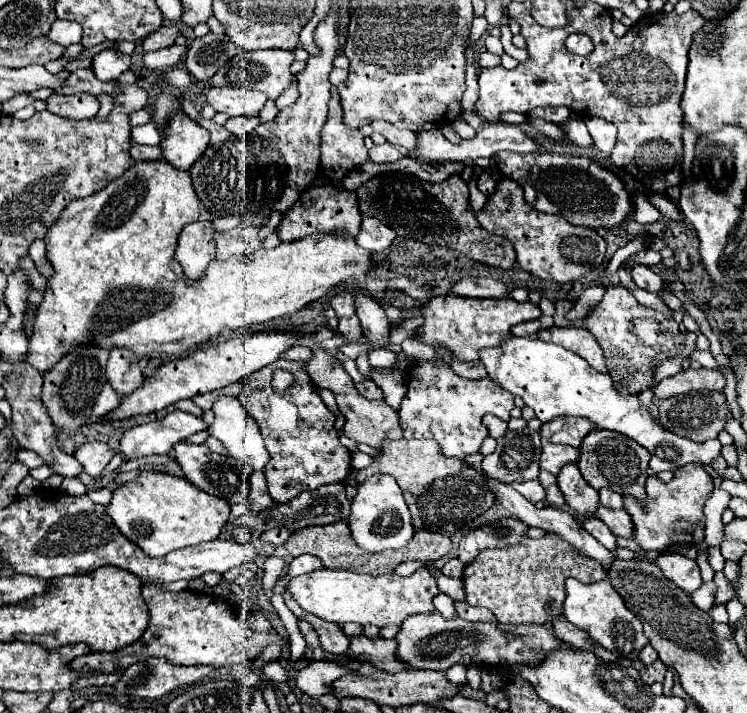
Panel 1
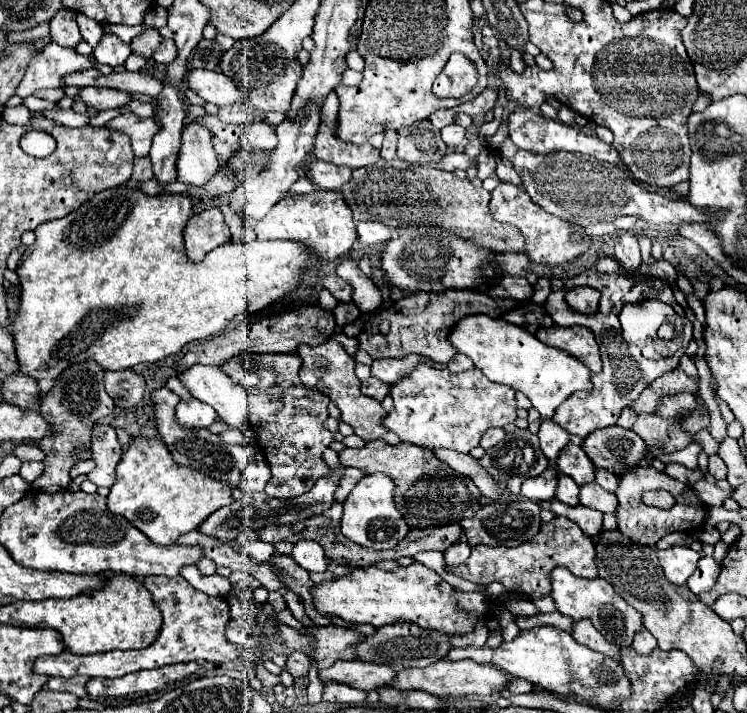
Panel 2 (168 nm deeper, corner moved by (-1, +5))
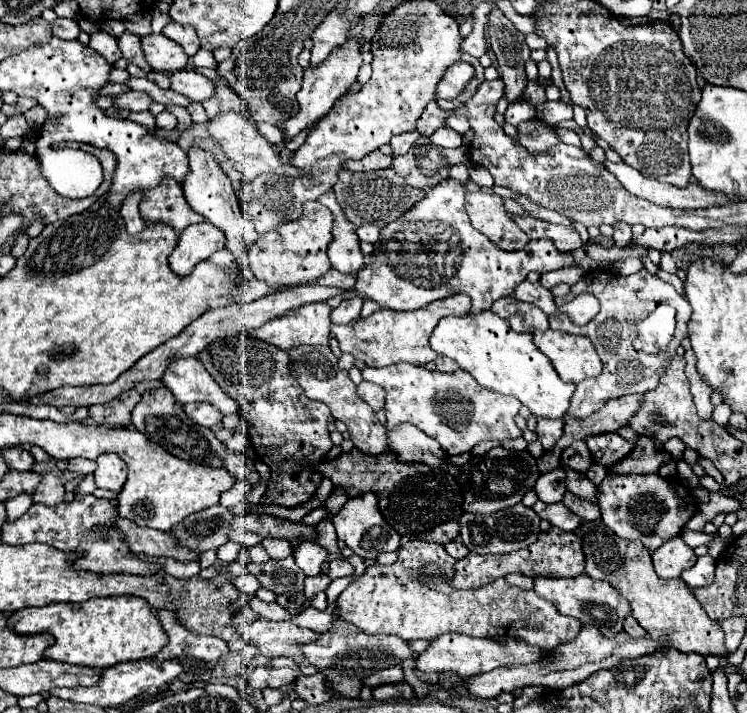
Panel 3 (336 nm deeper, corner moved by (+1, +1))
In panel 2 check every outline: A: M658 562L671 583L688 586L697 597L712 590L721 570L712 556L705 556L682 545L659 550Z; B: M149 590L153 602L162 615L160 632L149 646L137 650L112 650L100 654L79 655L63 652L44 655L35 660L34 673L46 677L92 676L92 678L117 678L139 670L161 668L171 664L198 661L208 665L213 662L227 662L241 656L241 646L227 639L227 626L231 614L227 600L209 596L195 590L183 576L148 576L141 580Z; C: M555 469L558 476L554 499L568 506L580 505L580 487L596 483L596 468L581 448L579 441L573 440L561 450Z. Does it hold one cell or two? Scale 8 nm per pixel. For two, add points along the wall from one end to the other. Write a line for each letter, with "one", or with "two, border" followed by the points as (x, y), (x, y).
A: two, border (702, 554), (694, 570), (686, 585)
B: one
C: two, border (558, 473), (568, 475), (580, 486)

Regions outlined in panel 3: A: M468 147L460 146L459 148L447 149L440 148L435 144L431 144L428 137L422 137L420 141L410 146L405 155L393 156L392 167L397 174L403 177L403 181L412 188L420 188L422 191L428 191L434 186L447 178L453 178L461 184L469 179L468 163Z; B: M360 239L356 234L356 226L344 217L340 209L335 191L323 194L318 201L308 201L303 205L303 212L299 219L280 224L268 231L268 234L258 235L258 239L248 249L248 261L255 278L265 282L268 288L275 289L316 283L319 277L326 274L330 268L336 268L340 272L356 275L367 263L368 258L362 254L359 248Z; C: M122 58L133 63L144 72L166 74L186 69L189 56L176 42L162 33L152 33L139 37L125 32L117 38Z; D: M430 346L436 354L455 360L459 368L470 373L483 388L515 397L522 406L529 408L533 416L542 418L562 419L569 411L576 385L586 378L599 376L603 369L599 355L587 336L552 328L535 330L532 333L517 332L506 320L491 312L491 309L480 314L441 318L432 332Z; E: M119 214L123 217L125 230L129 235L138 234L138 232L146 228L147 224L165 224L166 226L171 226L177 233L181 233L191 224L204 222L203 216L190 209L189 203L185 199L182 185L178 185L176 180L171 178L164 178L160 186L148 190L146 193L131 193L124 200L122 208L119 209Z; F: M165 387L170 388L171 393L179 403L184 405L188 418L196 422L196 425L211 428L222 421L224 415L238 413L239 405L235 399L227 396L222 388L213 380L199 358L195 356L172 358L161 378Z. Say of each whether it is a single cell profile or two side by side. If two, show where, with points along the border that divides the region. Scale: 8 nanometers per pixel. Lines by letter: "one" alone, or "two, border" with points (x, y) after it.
A: two, border (468, 162), (460, 161), (455, 163), (448, 170), (448, 177)
B: two, border (318, 201), (328, 209), (333, 219), (332, 237), (326, 249), (328, 260), (332, 267)
C: two, border (141, 37), (142, 51), (147, 64), (152, 70)
D: two, border (532, 333), (534, 345), (550, 361), (556, 373), (564, 381), (575, 385)
E: two, border (142, 193), (138, 201), (138, 211), (140, 217), (147, 223)
F: two, border (184, 405), (193, 401), (206, 401), (223, 415)

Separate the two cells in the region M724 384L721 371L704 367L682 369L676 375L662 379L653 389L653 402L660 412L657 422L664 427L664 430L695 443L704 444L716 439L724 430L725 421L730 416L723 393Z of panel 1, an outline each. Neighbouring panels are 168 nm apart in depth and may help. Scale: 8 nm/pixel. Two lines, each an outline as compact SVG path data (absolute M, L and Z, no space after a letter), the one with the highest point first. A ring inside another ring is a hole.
M682 369L672 377L662 379L654 387L654 399L663 400L678 395L687 395L691 392L704 390L723 392L725 384L722 372L718 369Z
M720 391L691 392L691 394L663 400L654 399L653 402L660 412L657 422L664 427L664 430L700 444L716 439L718 434L724 430L725 421L730 416L730 412L727 411L727 400L725 400L724 393Z

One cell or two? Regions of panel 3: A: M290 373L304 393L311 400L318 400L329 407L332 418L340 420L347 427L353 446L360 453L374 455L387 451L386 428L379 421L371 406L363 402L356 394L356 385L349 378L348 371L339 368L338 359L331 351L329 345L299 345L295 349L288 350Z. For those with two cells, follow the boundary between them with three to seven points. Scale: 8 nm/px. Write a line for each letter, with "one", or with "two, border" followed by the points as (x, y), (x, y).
A: one

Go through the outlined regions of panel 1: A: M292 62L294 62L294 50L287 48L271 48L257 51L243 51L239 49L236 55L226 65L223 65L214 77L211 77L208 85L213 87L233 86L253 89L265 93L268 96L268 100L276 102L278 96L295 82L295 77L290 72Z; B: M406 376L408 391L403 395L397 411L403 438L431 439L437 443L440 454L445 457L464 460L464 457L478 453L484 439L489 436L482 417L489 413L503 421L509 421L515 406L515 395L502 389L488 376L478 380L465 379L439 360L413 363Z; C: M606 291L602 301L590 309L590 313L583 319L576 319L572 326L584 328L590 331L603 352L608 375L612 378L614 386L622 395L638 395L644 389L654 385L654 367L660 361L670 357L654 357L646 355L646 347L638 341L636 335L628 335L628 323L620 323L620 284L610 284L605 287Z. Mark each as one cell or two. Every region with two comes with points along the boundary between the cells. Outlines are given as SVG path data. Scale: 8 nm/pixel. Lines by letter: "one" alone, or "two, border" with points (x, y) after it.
A: one
B: one
C: one

